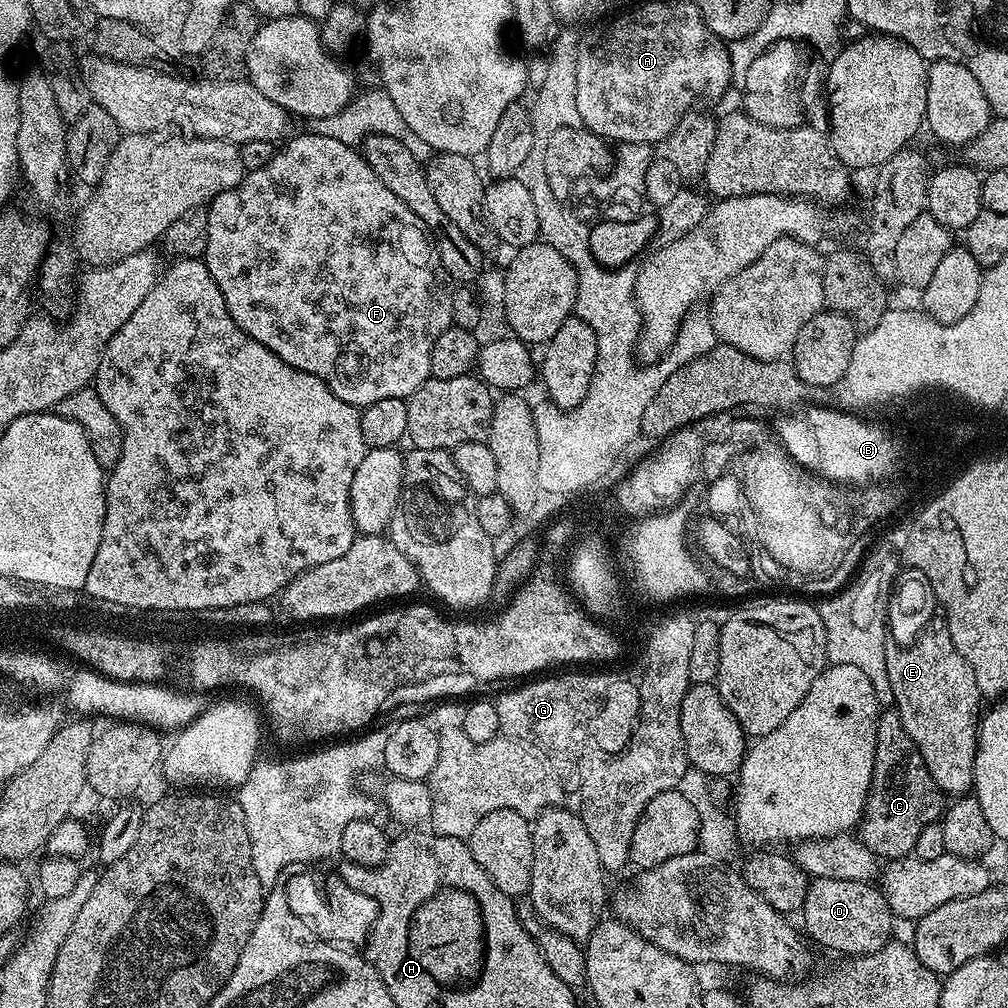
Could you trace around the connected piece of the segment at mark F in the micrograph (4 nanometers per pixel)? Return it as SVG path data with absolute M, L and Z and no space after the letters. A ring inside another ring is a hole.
M311 134L296 136L288 145L277 147L274 158L262 166L262 170L247 173L237 188L230 192L218 194L207 205L208 225L206 226L206 250L202 257L204 265L210 270L210 278L218 282L218 290L222 290L222 298L226 298L226 306L230 310L230 318L238 322L238 326L250 338L262 342L266 350L278 354L282 362L302 370L306 374L314 374L342 402L353 404L362 410L367 404L378 402L381 398L407 398L413 396L432 375L430 370L430 350L434 350L434 341L442 330L453 327L452 293L448 288L450 277L440 266L440 255L437 254L433 241L419 218L414 215L374 174L374 170L363 155L346 142Z

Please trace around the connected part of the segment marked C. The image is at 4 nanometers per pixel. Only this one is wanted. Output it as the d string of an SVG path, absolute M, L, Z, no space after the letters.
M896 710L881 711L876 720L876 757L872 785L864 814L858 825L858 839L881 861L902 860L916 851L918 834L943 817L946 796L935 784L918 746L903 729Z

